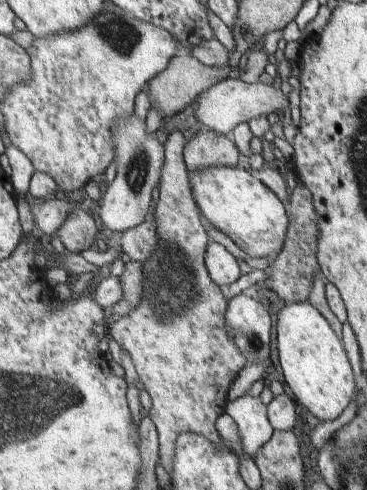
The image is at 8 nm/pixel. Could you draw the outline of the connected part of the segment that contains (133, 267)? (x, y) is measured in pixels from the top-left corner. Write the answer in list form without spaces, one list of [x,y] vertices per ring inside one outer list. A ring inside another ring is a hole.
[[[130,260],[125,265],[125,270],[121,275],[124,289],[123,299],[114,305],[111,311],[115,311],[121,317],[128,316],[140,303],[144,297],[144,262]]]

